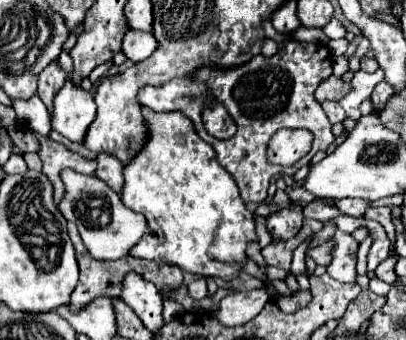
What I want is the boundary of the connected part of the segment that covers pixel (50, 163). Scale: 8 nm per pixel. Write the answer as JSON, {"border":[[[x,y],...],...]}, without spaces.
{"border":[[[38,136],[38,140],[40,140],[40,146],[42,146],[40,152],[38,152],[40,158],[42,158],[42,164],[44,164],[44,170],[42,172],[52,182],[52,188],[54,188],[54,204],[58,206],[60,200],[64,198],[64,194],[66,194],[64,184],[60,180],[60,172],[65,168],[70,168],[82,174],[92,175],[97,165],[95,161],[87,160],[81,155],[71,152],[63,144],[50,140],[50,138]]]}

